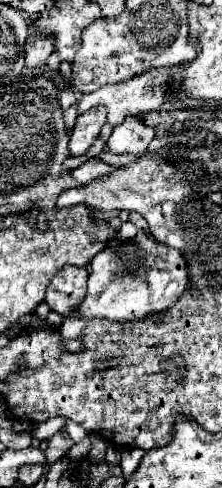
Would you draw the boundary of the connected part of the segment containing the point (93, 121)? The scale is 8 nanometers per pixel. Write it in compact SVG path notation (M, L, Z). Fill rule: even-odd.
M92 108L90 112L82 114L76 118L76 126L72 130L70 142L68 142L68 150L72 156L84 156L94 140L100 134L100 128L106 122L106 110L104 108Z

